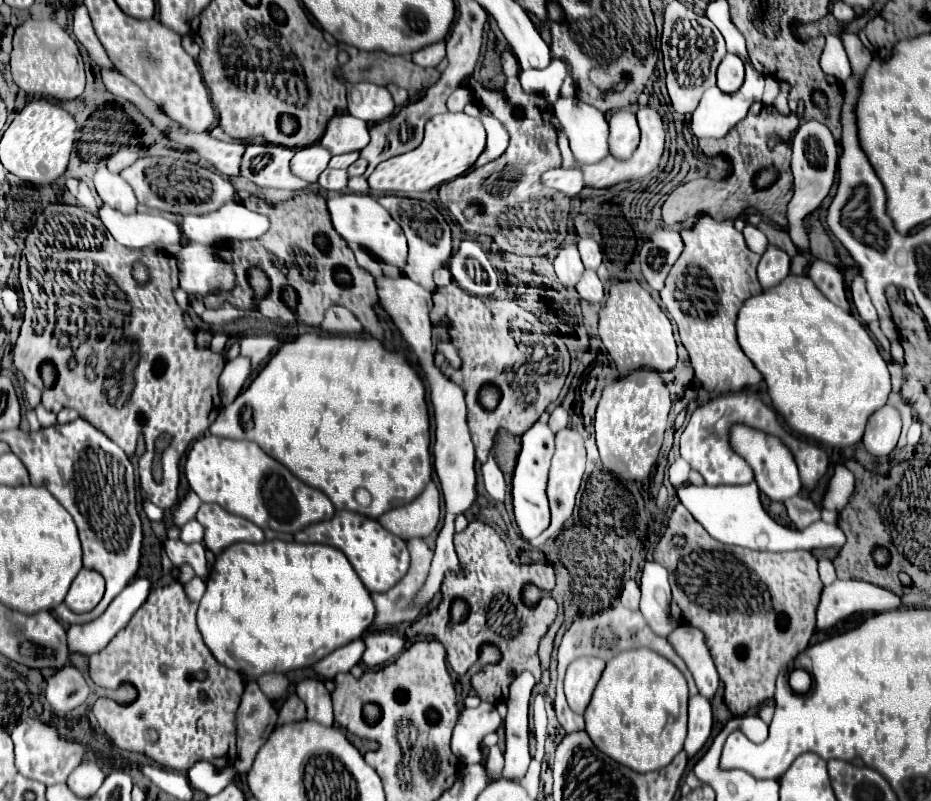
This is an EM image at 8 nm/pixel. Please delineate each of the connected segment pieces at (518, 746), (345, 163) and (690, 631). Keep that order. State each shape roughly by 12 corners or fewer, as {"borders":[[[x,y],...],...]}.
{"borders":[[[522,672],[510,684],[502,778],[528,772],[530,692]],[[358,152],[332,156],[330,168],[348,168],[358,160]],[[680,626],[668,636],[688,662],[698,692],[712,700],[720,678],[704,634]]]}

